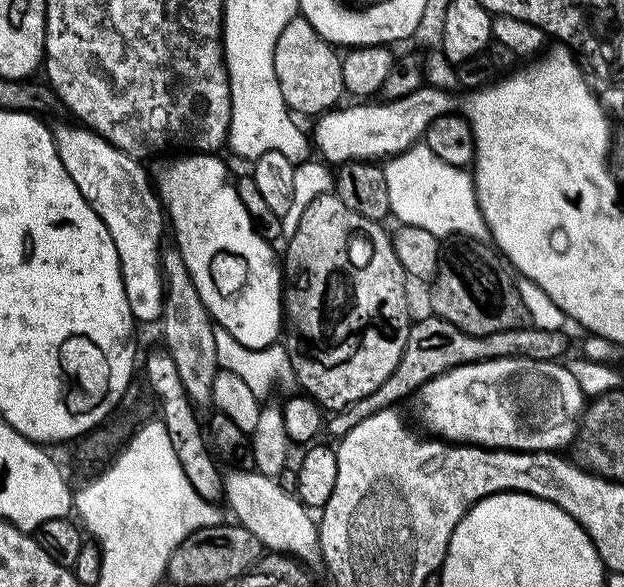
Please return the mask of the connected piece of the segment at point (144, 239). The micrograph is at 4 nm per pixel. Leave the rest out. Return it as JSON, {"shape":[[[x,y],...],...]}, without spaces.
{"shape":[[[72,124],[55,129],[58,158],[62,158],[62,166],[66,166],[66,174],[74,178],[74,186],[78,186],[82,198],[86,198],[94,214],[98,214],[106,230],[110,230],[110,238],[114,238],[133,321],[140,323],[141,320],[144,324],[159,321],[164,315],[166,295],[166,283],[160,273],[160,243],[164,232],[166,236],[166,212],[161,197],[137,157],[118,150],[89,128]]]}

